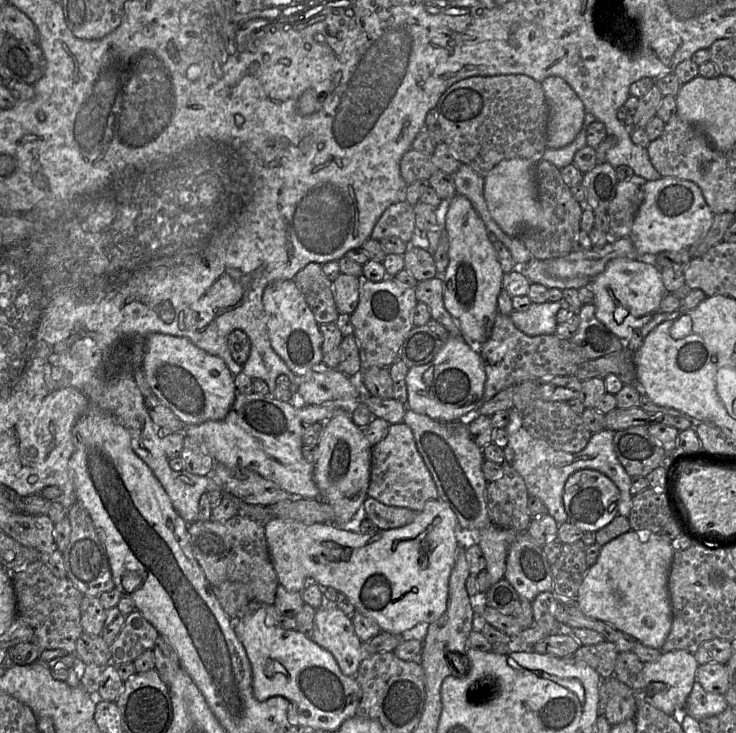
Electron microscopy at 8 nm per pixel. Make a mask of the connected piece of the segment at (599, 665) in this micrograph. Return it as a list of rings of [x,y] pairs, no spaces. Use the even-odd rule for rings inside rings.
[[[604,641],[595,645],[581,645],[573,657],[588,664],[602,678],[609,678],[614,675],[618,653],[615,643]]]

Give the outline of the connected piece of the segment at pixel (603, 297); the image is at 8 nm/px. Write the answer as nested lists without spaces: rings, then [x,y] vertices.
[[[622,257],[611,260],[602,273],[591,279],[590,286],[594,293],[593,304],[596,309],[596,318],[624,343],[636,330],[641,329],[659,312],[661,300],[666,295],[660,270],[651,261],[631,260]]]

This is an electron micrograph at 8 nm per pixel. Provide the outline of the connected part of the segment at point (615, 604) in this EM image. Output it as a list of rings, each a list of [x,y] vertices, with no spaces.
[[[631,529],[603,545],[596,563],[589,567],[579,588],[576,602],[580,610],[586,616],[604,621],[631,635],[646,646],[661,650],[672,625],[668,575],[675,551],[671,541],[659,533]]]

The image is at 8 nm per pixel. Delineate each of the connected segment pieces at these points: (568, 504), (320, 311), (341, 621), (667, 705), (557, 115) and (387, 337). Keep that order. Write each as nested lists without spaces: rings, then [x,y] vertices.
[[[583,469],[573,473],[566,481],[563,503],[568,521],[584,532],[597,532],[618,515],[620,491],[606,475],[596,470]]]
[[[311,262],[296,273],[293,281],[302,292],[317,323],[335,322],[339,312],[333,294],[333,284],[319,263]]]
[[[323,596],[323,605],[316,610],[315,618],[313,621],[312,640],[325,650],[328,650],[333,655],[341,672],[345,676],[354,677],[356,675],[360,663],[364,658],[362,641],[358,638],[358,636],[355,633],[351,616],[347,616],[337,606],[336,607],[324,606],[324,596]]]
[[[686,650],[664,652],[656,661],[644,663],[644,690],[635,692],[642,692],[641,696],[646,702],[673,716],[676,711],[685,709],[686,700],[696,681],[696,671],[699,665],[694,654]]]
[[[548,76],[541,86],[549,107],[546,146],[559,149],[578,135],[586,109],[576,92],[561,77]]]
[[[387,276],[378,282],[362,279],[358,305],[350,315],[362,370],[373,366],[389,368],[400,358],[404,339],[414,327],[412,316],[417,302],[415,288],[404,286],[394,278]]]

